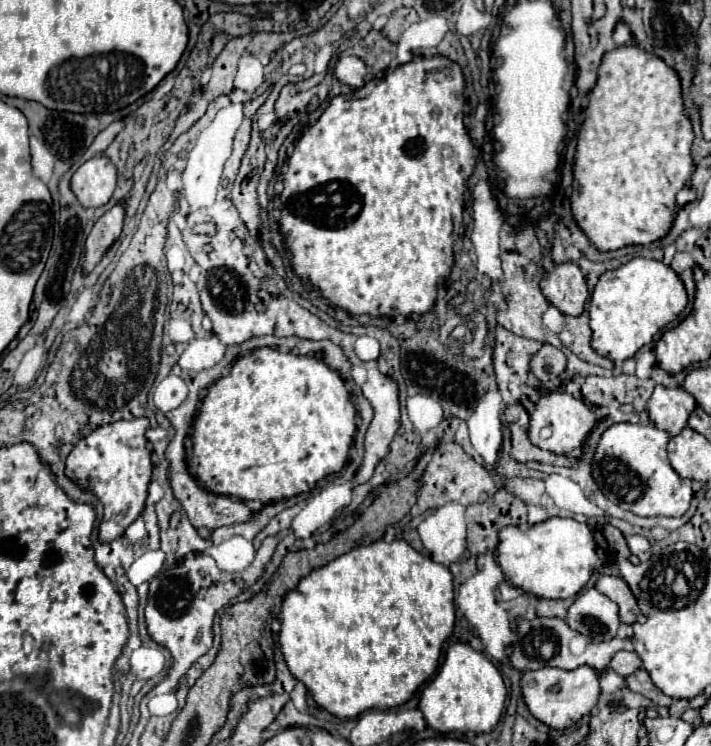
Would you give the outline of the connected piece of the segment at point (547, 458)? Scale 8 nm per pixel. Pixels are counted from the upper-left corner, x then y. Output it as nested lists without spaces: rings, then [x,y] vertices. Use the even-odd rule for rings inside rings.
[[[518,423],[510,425],[512,431],[512,455],[514,459],[518,459],[520,463],[528,463],[528,461],[538,461],[538,463],[550,463],[550,465],[562,465],[562,467],[574,467],[574,463],[564,457],[564,455],[554,455],[550,451],[542,451],[536,445],[530,443],[526,429],[522,429]]]

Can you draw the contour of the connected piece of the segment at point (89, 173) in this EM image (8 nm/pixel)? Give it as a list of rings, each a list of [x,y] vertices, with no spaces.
[[[94,157],[72,175],[70,185],[84,207],[102,207],[110,201],[116,179],[116,165],[108,157]]]

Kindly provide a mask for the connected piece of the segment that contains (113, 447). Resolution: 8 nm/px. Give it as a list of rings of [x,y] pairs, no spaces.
[[[146,417],[102,425],[84,437],[66,457],[66,475],[80,487],[92,489],[104,503],[104,519],[100,523],[102,543],[120,537],[144,511],[154,469],[152,453],[146,449],[148,439],[144,435],[148,425],[150,421]]]

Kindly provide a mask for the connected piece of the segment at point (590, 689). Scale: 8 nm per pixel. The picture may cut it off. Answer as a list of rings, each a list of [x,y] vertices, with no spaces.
[[[582,665],[574,671],[564,671],[556,667],[542,667],[536,671],[526,671],[522,673],[520,679],[522,687],[522,697],[530,709],[530,713],[546,723],[552,729],[568,729],[574,723],[578,723],[582,717],[590,715],[590,711],[596,707],[598,697],[600,697],[600,677],[594,667]]]

